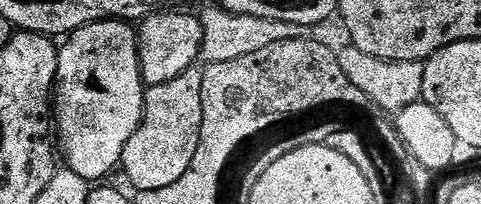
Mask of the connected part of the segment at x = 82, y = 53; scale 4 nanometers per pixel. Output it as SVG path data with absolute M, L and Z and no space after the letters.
M99 21L68 35L59 48L59 69L55 75L53 93L53 124L57 129L57 144L66 167L88 182L103 182L111 171L120 167L123 148L133 138L143 117L145 85L139 69L137 32L125 21Z

